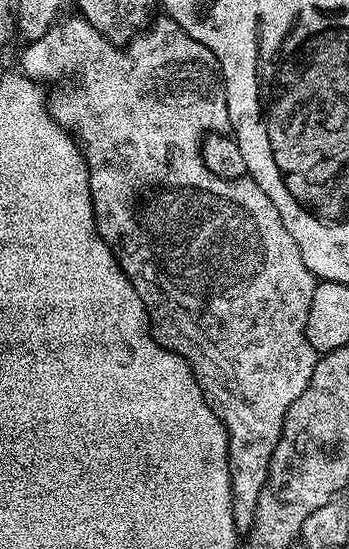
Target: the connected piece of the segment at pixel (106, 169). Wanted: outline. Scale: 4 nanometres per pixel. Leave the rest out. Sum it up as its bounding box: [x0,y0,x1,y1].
[19,16,317,532]

